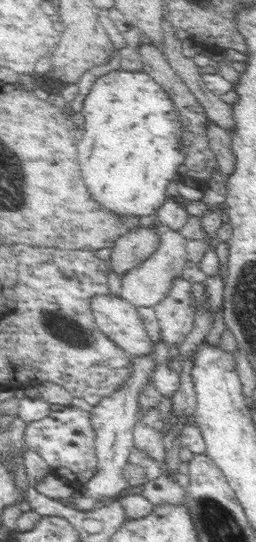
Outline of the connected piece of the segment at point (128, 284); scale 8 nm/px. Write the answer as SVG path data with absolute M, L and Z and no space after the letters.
M168 227L163 228L160 235L158 250L139 267L128 271L128 274L121 277L121 297L136 308L152 308L160 303L162 299L165 299L166 295L170 293L170 289L172 289L172 279L174 279L175 274L182 273L184 265L187 262L187 239L179 231L174 231Z

